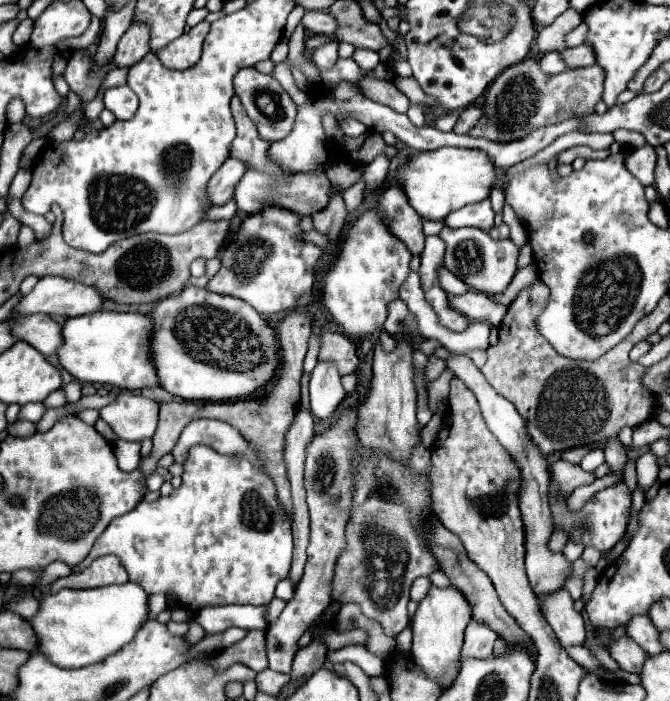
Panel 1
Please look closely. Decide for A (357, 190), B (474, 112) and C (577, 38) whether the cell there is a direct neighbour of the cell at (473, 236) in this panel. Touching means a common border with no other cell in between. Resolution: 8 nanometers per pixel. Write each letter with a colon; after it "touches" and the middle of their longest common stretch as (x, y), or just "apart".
A: apart
B: apart
C: apart

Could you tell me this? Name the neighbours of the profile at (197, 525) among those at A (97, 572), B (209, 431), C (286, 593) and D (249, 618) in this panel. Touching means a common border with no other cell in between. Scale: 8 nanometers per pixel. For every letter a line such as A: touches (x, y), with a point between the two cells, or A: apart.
A: touches (106, 555)
B: touches (222, 453)
C: touches (277, 584)
D: touches (230, 604)

